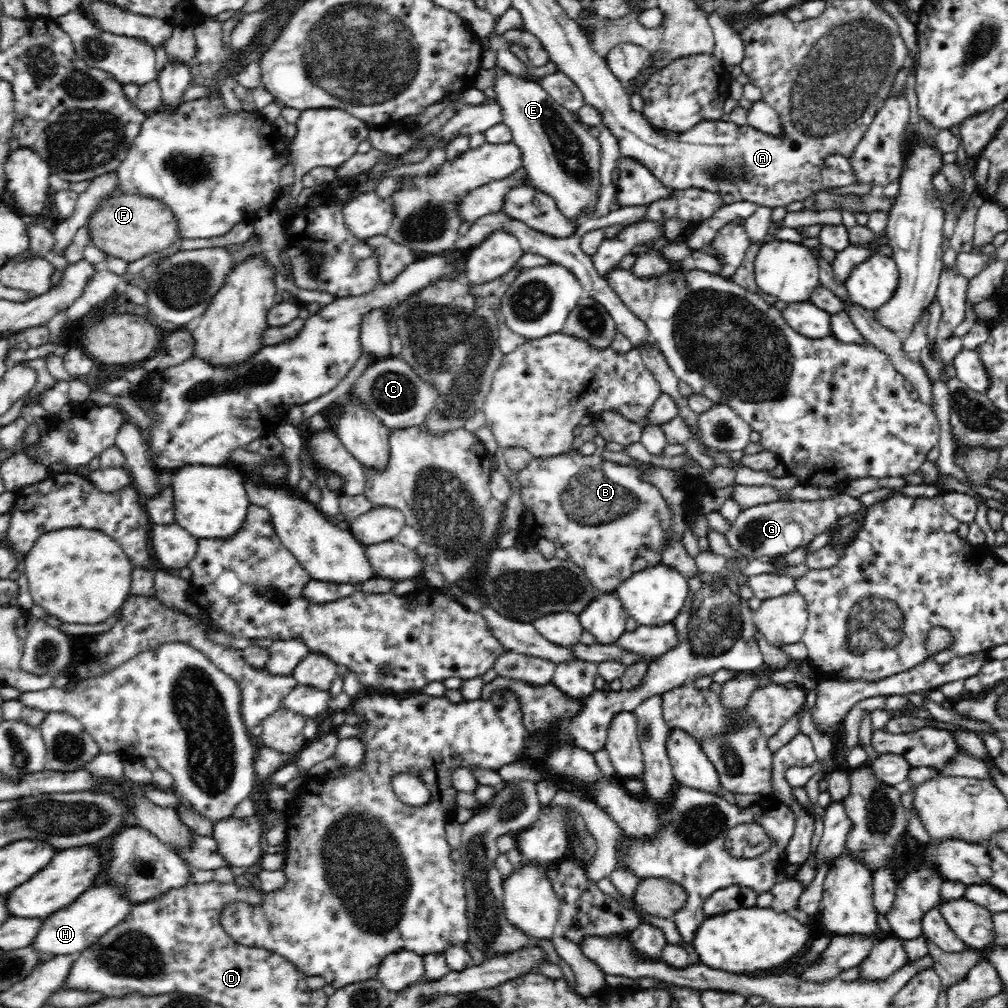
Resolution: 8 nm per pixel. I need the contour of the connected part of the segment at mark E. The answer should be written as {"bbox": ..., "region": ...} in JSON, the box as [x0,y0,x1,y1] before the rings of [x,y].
{"bbox":[492,62,600,226],"region":[[[498,62],[492,68],[498,71],[493,89],[496,100],[503,110],[503,122],[513,134],[513,143],[518,146],[522,154],[524,169],[528,172],[528,186],[554,199],[560,213],[580,226],[582,222],[595,215],[600,192],[600,143],[592,137],[580,121],[577,111],[569,111],[557,104],[536,82],[517,76],[516,72],[508,72],[498,67]]]}

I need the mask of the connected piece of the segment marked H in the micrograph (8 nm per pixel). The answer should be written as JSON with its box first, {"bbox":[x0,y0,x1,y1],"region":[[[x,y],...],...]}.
{"bbox":[30,885,132,955],"region":[[[100,885],[82,892],[74,902],[64,908],[58,909],[50,916],[45,917],[40,924],[38,936],[32,940],[30,947],[40,955],[72,955],[86,950],[98,938],[110,928],[114,928],[118,922],[130,914],[132,903],[128,899],[122,899],[114,885]]]}

